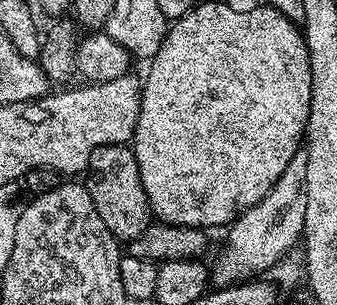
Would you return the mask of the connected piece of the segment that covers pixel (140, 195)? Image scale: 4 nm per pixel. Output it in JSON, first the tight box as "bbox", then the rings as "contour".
{"bbox":[85,143,153,241],"contour":[[[114,143],[93,149],[87,162],[85,186],[93,205],[97,209],[97,214],[101,216],[101,221],[105,221],[105,229],[109,229],[109,233],[116,239],[120,241],[139,239],[141,233],[145,233],[145,229],[152,223],[153,212],[151,206],[147,204],[147,194],[145,193],[145,185],[141,185],[141,173],[137,165],[137,157],[130,146]]]}

